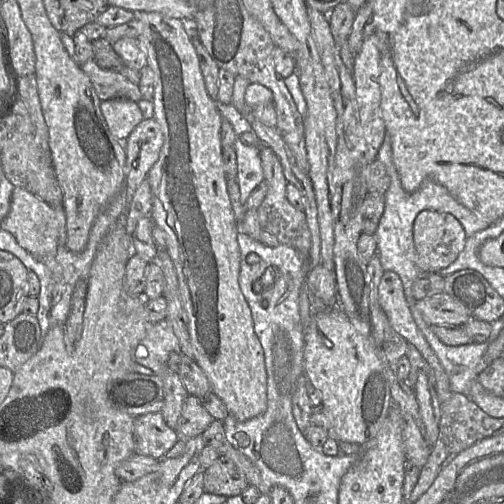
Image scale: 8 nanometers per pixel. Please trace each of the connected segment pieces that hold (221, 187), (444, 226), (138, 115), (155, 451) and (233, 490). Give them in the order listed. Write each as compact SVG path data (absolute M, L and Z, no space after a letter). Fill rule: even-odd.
M155 12L135 14L142 23L142 32L137 38L146 54L147 65L152 69L155 76L153 118L159 124L164 136L164 144L162 146L159 159L147 175L147 180L152 194L152 209L150 216L154 224L160 227L167 234L166 250L173 262L182 296L183 306L187 314L188 332L193 346L194 360L205 373L210 383L211 391L225 404L228 415L233 416L238 422L243 422L261 415L267 408L267 373L263 348L254 332L251 310L241 292L239 285L240 250L237 242L238 222L235 218L228 195L227 175L223 165L222 143L220 137L221 122L223 117L220 113L218 103L210 97L206 90L205 81L200 69L199 58L192 40L184 29L182 20L164 16Z
M425 210L414 221L413 238L419 269L438 274L458 258L467 236L451 214Z
M126 98L101 101L100 109L108 129L119 141L125 141L132 130L144 119L137 102Z
M156 412L134 418L133 438L134 454L161 460L178 441L178 434L167 425L162 413Z
M220 455L204 471L204 492L228 498L241 495L248 486L243 472L225 455Z

